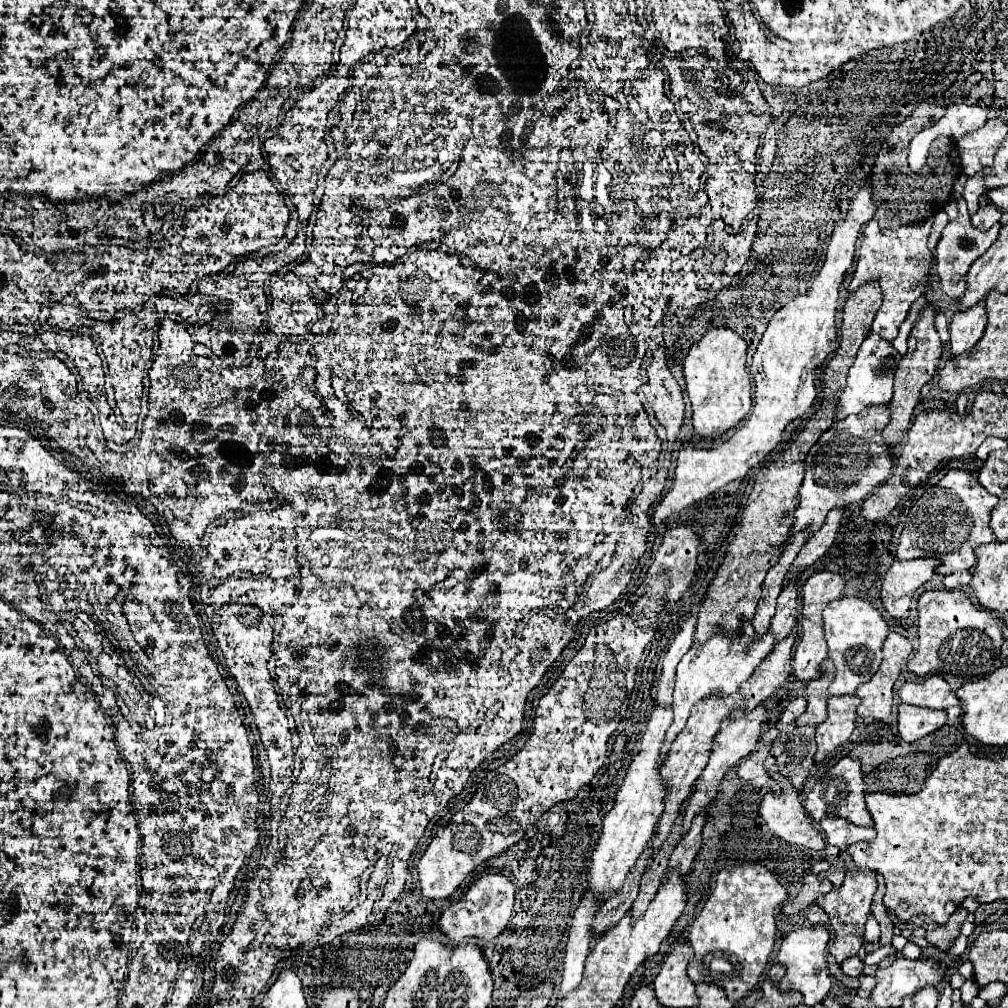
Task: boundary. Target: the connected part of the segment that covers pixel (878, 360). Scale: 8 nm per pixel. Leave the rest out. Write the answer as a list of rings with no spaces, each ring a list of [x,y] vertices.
[[[869,335],[863,341],[853,367],[849,369],[845,391],[835,409],[835,421],[841,421],[849,415],[859,415],[867,407],[873,407],[873,405],[887,405],[893,395],[893,375],[895,375],[899,359],[901,359],[901,355],[893,349],[893,345],[889,341],[881,339],[879,335]]]

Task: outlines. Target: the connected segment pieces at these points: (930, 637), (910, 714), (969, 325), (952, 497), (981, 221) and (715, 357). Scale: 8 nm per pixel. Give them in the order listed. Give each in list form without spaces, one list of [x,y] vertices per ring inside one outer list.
[[[925,591],[917,601],[919,647],[909,657],[911,673],[923,677],[929,673],[951,673],[955,677],[981,677],[993,671],[999,649],[1007,639],[1007,625],[989,611],[977,609],[963,591]]]
[[[901,703],[897,723],[899,723],[897,727],[899,727],[899,735],[903,737],[903,741],[913,743],[913,741],[937,731],[939,727],[943,727],[947,723],[947,713]]]
[[[981,303],[979,307],[971,307],[971,311],[955,313],[949,325],[951,353],[961,355],[963,351],[973,349],[985,331],[985,323],[987,323],[985,303]]]
[[[951,469],[937,485],[921,489],[921,493],[913,499],[909,507],[911,519],[903,527],[895,557],[935,557],[941,561],[937,567],[939,575],[951,575],[955,571],[975,567],[975,549],[993,541],[989,519],[995,501],[995,495],[987,493],[973,473],[965,469]]]
[[[989,203],[989,205],[979,207],[979,211],[971,217],[971,223],[973,223],[977,229],[989,229],[991,225],[999,223],[1001,215],[1003,215],[1003,211],[997,209],[993,203]]]
[[[729,327],[707,329],[683,363],[687,395],[693,407],[693,427],[699,437],[713,437],[735,427],[751,409],[751,373],[747,367],[747,343]]]

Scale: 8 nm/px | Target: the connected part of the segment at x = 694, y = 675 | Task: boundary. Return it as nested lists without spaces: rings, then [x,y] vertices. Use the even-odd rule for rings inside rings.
[[[745,621],[743,629],[739,631],[739,635],[735,639],[729,639],[727,635],[715,633],[705,645],[691,647],[687,651],[687,655],[679,661],[679,665],[677,665],[677,679],[675,679],[675,691],[673,691],[673,715],[675,717],[673,717],[673,723],[671,723],[667,735],[665,735],[663,749],[661,749],[659,759],[657,759],[659,765],[667,757],[667,751],[671,747],[671,743],[675,741],[675,737],[685,727],[691,707],[695,703],[699,703],[701,699],[709,699],[709,697],[717,697],[717,695],[729,697],[729,695],[737,693],[739,685],[745,683],[753,675],[755,667],[765,659],[765,655],[769,655],[769,651],[771,651],[771,631],[767,631],[763,635],[763,639],[759,639],[759,645],[755,645],[751,651],[747,651],[747,647],[751,645],[751,635],[753,635],[751,623]]]

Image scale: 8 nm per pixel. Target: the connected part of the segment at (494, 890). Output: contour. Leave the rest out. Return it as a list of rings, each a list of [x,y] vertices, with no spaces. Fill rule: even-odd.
[[[485,873],[469,887],[463,901],[443,911],[439,919],[439,927],[453,943],[463,943],[465,937],[479,937],[491,941],[507,927],[513,911],[513,901],[515,901],[513,883],[501,873]]]

